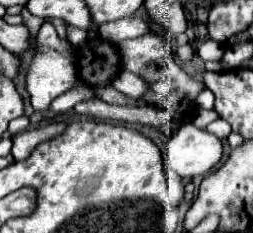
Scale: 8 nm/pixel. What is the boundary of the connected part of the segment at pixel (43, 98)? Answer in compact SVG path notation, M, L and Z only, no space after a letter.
M48 20L44 22L44 30L48 30L48 40L44 40L44 44L38 44L36 46L36 54L32 58L32 64L30 64L30 70L26 72L26 86L28 86L28 92L30 92L30 102L34 106L36 112L44 112L50 108L52 100L56 96L60 96L62 92L70 90L72 84L74 84L74 78L78 74L76 66L72 64L72 58L68 56L72 46L58 40L58 34L56 34L56 28L54 24Z

